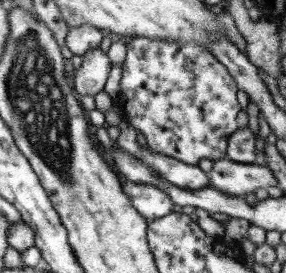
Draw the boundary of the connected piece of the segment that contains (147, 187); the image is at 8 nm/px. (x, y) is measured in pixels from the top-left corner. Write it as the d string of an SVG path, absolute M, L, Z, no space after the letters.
M124 182L124 190L131 195L132 202L150 222L174 213L174 199L160 187L150 183Z

